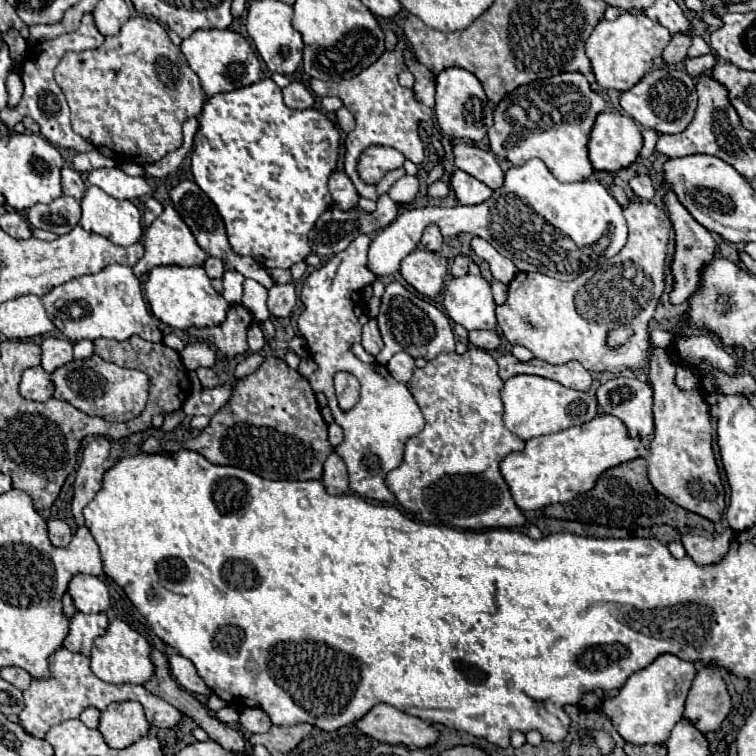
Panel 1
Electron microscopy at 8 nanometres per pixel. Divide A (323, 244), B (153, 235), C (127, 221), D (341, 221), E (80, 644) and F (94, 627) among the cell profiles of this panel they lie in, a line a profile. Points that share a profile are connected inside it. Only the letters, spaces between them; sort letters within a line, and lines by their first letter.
A D
B
C
E F

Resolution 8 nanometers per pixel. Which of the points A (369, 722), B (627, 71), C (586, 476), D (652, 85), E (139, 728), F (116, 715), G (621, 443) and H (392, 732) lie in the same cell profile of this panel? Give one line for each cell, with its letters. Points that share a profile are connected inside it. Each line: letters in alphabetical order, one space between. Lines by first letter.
A H
B
C G
D
E F

